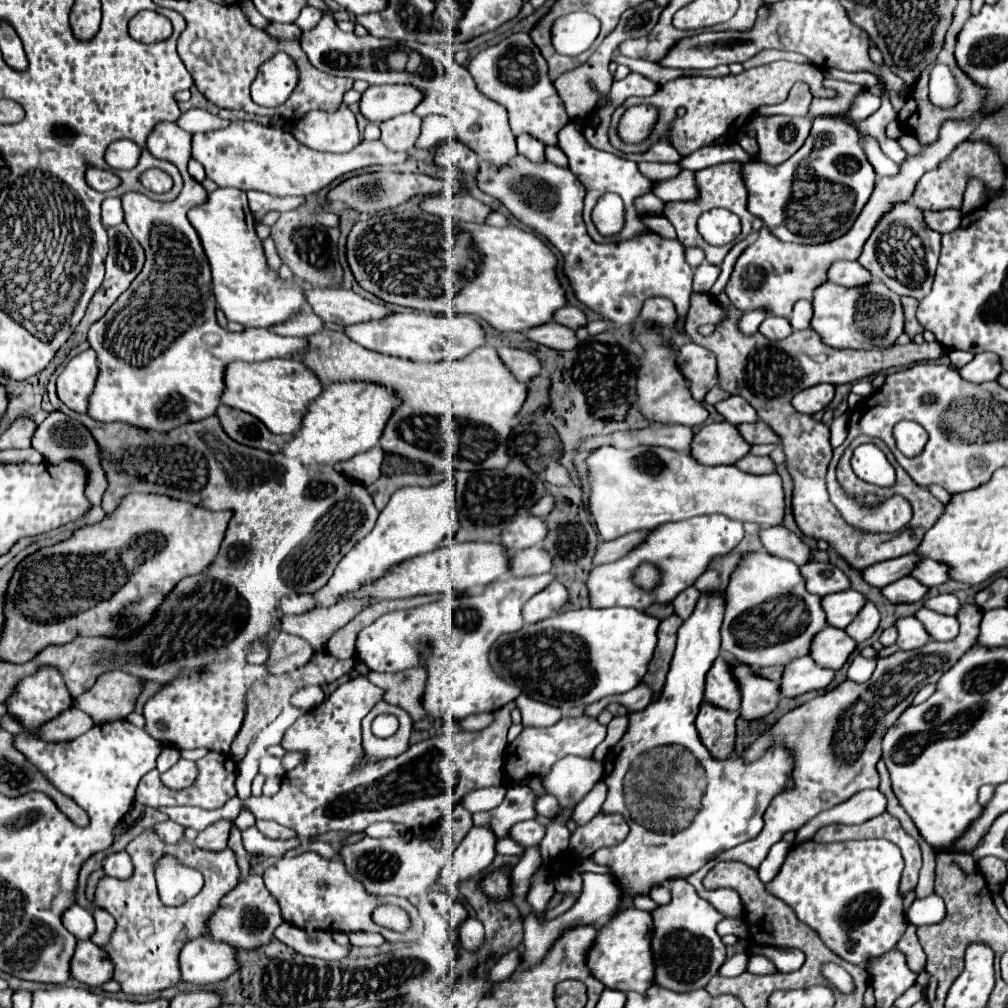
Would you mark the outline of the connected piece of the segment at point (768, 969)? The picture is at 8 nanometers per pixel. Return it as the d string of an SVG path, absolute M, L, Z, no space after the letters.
M751 955L747 970L753 974L766 975L777 971L774 964L763 956Z

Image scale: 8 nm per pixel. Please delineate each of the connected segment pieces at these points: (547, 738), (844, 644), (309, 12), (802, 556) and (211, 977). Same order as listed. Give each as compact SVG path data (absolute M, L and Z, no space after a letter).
M581 716L581 718L561 718L557 724L549 728L527 726L523 732L507 746L505 752L505 782L507 784L527 784L537 796L545 796L547 790L539 786L539 780L547 776L551 766L565 756L581 756L593 758L593 750L605 740L607 728L597 722L597 718Z
M827 626L815 636L811 646L811 658L823 668L839 670L853 654L855 648L857 648L857 642L851 636L847 636L845 630Z
M307 6L307 8L303 8L303 12L301 12L301 16L297 18L297 26L299 28L303 28L303 30L309 30L309 28L313 28L319 20L323 18L323 14L317 8Z
M785 526L765 528L761 532L761 542L763 542L763 546L767 548L769 554L779 556L779 558L787 558L787 560L791 560L799 566L813 560L811 548L801 540L801 536L787 530Z
M211 938L187 942L181 950L179 964L183 980L197 986L217 984L239 970L237 950L227 942L215 942Z

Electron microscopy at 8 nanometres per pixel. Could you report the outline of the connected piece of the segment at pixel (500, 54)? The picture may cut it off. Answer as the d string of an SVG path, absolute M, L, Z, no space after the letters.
M511 34L499 44L489 46L487 50L479 52L467 68L477 82L477 88L487 98L507 108L509 124L515 136L531 134L543 144L557 144L557 132L569 122L569 116L553 86L553 80L547 74L547 62L529 34Z

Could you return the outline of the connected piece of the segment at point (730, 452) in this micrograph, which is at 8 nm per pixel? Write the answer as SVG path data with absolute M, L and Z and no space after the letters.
M729 422L701 426L691 444L691 456L709 466L735 464L745 458L749 450L751 444L747 444L739 430Z

